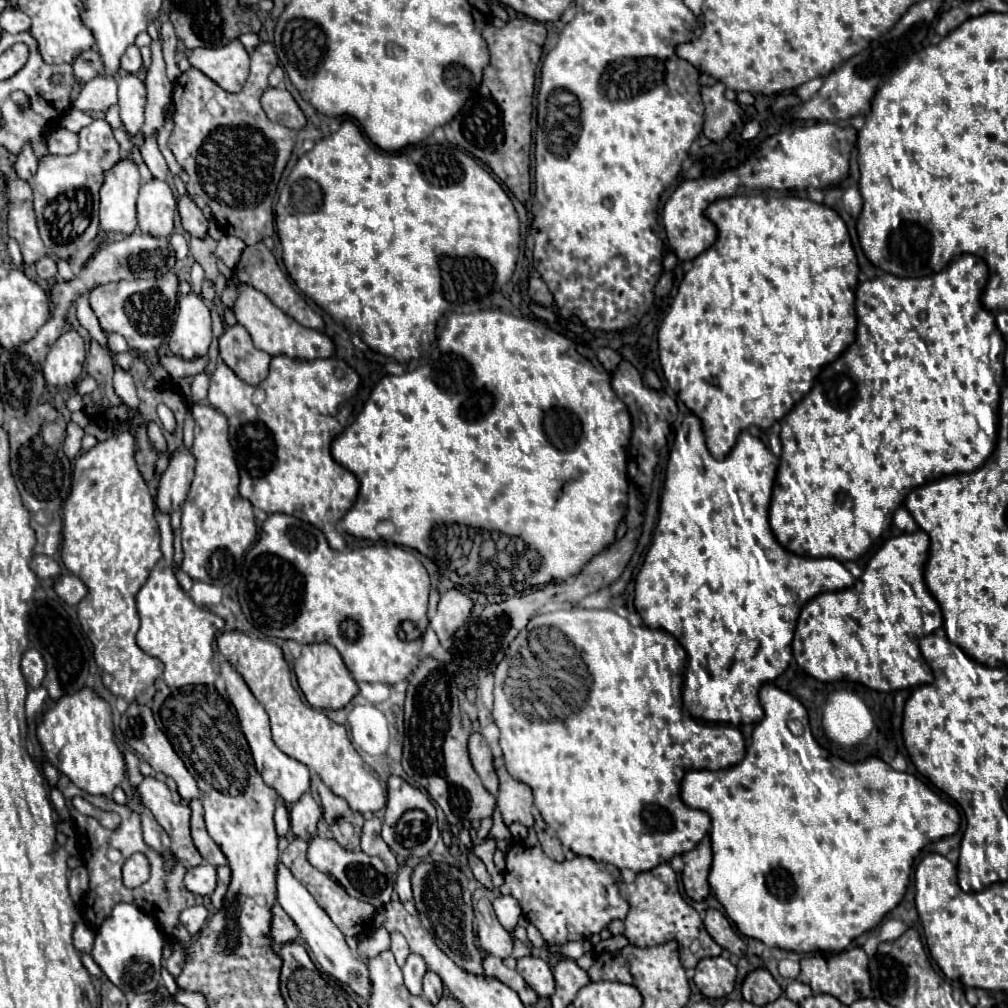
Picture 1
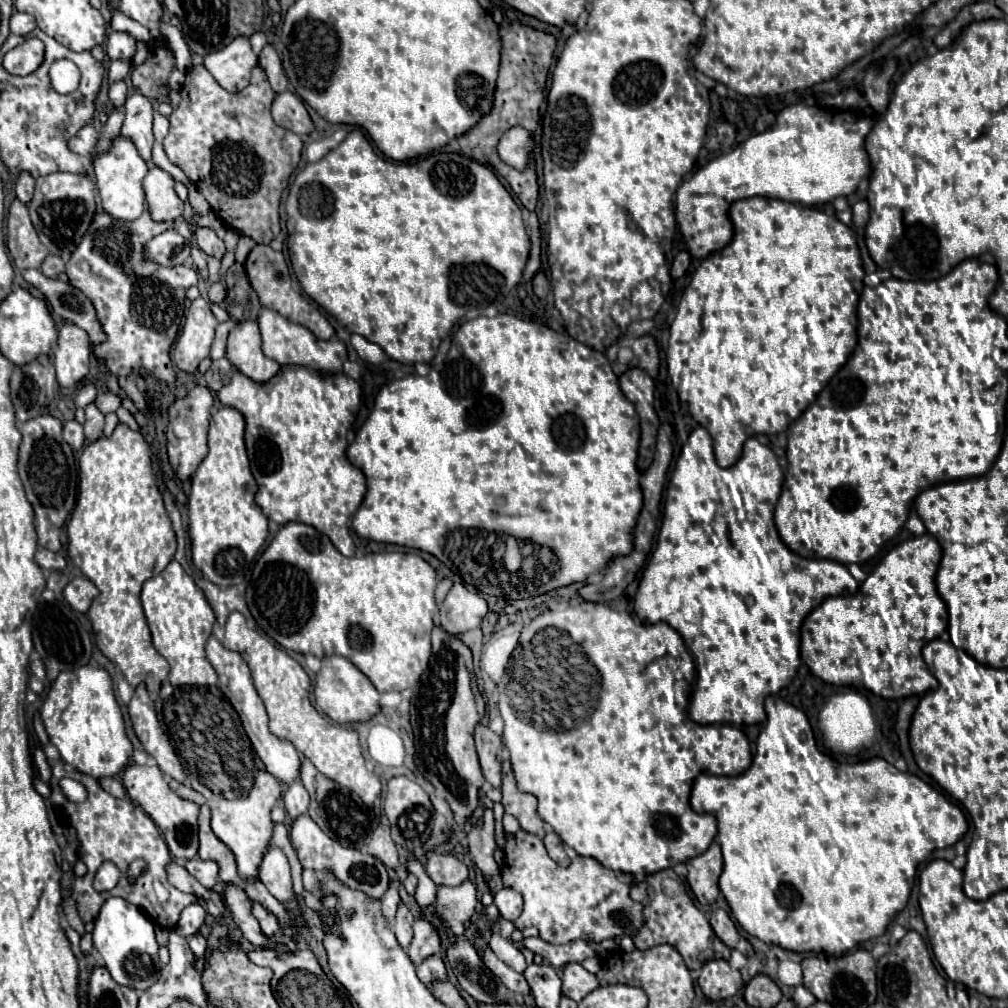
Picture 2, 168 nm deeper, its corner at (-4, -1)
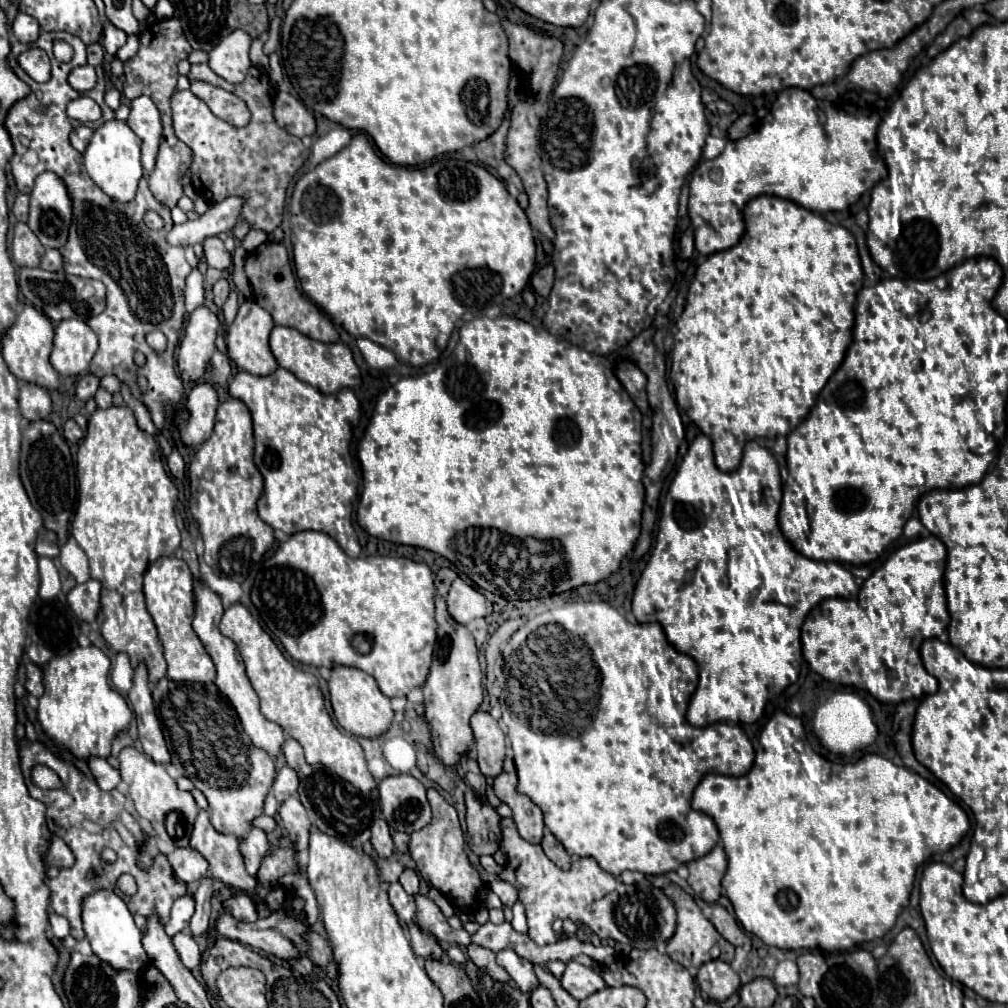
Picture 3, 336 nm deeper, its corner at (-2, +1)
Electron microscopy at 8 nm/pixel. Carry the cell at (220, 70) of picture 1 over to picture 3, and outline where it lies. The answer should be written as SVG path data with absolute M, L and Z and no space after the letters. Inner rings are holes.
M237 29L229 33L211 53L209 53L209 67L229 83L241 83L251 67L249 61L249 47L253 37L245 31Z

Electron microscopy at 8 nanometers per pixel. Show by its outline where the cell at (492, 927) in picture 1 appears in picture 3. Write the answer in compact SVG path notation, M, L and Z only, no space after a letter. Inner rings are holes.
M505 949L497 953L497 961L509 973L509 977L521 989L521 993L531 993L533 989L539 987L533 965L527 959L521 959L517 953L511 953L509 949Z

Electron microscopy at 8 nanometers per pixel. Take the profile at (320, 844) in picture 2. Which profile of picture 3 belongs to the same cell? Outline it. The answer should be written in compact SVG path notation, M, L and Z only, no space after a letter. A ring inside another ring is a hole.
M291 795L289 799L285 799L279 809L277 809L283 827L287 829L287 833L291 833L291 841L295 841L295 849L303 851L309 847L309 837L307 837L307 829L311 827L311 821L307 821L307 811L303 809L301 801Z

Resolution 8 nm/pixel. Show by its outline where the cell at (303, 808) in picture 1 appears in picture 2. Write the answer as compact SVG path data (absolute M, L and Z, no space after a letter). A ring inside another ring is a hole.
M295 781L287 787L287 793L283 795L283 803L285 803L285 809L291 819L297 819L299 815L305 815L309 811L311 799L301 781Z

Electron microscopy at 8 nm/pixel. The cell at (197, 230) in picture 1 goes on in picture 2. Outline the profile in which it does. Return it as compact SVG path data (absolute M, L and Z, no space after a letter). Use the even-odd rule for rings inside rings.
M195 227L195 241L197 241L197 245L199 245L207 255L213 255L213 257L219 257L219 259L225 255L225 245L223 245L223 241L215 235L213 229Z

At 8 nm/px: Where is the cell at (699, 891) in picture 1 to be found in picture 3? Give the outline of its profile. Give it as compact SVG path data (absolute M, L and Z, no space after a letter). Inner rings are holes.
M717 845L705 857L687 863L687 869L689 869L687 883L691 885L695 895L707 903L715 903L721 897L721 879L727 869L727 855L723 847Z

